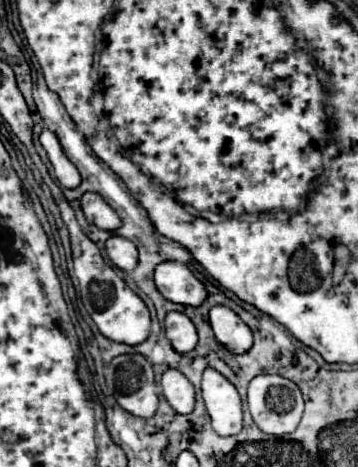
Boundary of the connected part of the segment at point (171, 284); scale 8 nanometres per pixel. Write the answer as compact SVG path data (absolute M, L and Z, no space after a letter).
M161 262L155 268L157 290L171 302L185 306L201 306L207 300L205 286L193 276L193 272L179 262Z

